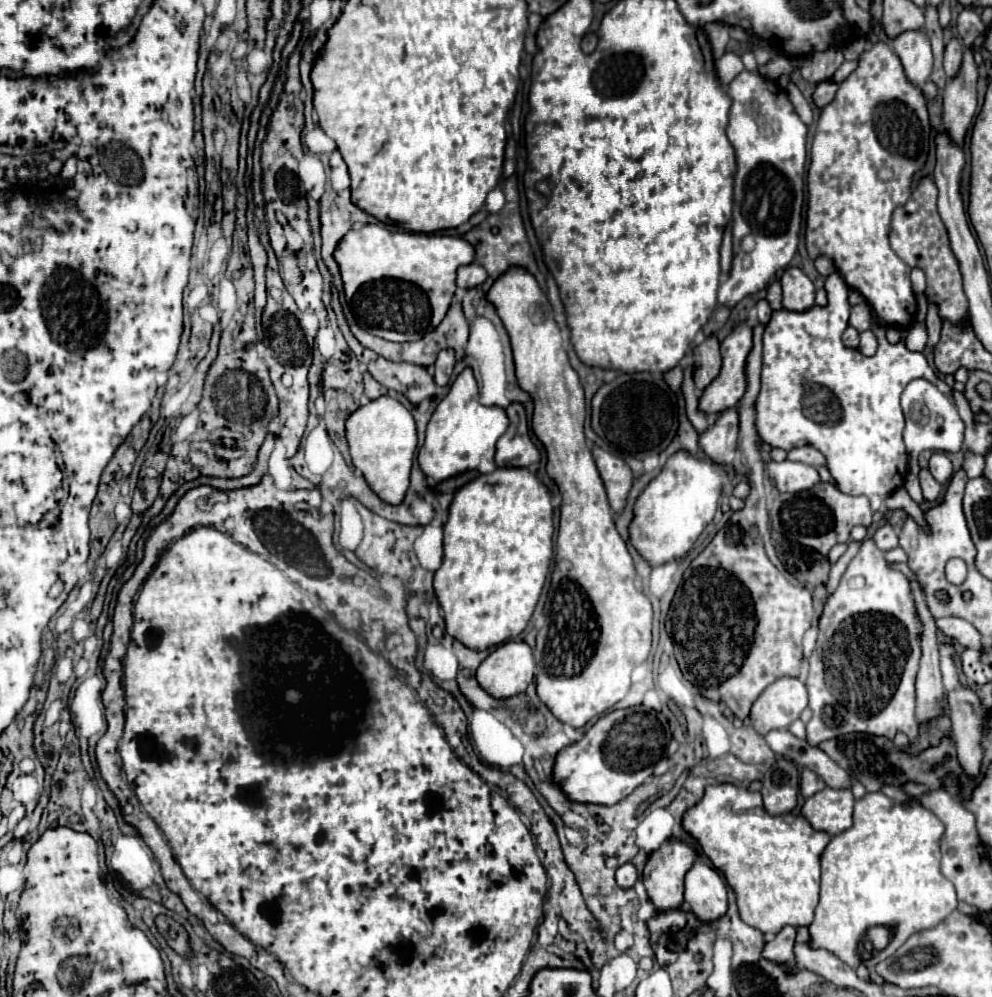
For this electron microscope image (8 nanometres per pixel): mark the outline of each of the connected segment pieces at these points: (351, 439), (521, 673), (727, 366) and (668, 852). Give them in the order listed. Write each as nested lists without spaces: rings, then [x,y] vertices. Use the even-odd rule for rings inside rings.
[[[380,396],[348,416],[346,438],[352,464],[364,474],[372,492],[388,504],[400,504],[408,490],[410,468],[416,450],[416,424],[412,414],[396,398]]]
[[[504,642],[478,666],[480,688],[494,698],[512,698],[528,688],[534,678],[532,648],[526,642]]]
[[[738,326],[728,334],[722,344],[722,370],[720,374],[704,388],[700,396],[698,410],[704,414],[724,412],[736,406],[746,390],[746,356],[752,348],[752,326]]]
[[[664,842],[650,854],[644,868],[644,886],[656,910],[676,910],[682,906],[684,876],[692,868],[696,852],[684,842]]]

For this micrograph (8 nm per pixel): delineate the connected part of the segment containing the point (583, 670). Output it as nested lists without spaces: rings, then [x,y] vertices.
[[[508,270],[508,274],[500,274],[500,278],[496,278],[488,290],[488,302],[496,306],[496,312],[510,336],[518,386],[528,392],[534,402],[532,430],[546,448],[546,472],[562,494],[552,584],[544,604],[544,626],[538,630],[534,648],[536,692],[560,722],[582,728],[590,718],[604,714],[626,696],[632,668],[648,658],[652,648],[652,604],[636,588],[632,558],[624,540],[616,532],[602,478],[584,438],[584,390],[578,374],[570,366],[566,350],[562,348],[560,326],[554,320],[554,310],[546,294],[538,286],[536,278],[528,274],[528,270]]]

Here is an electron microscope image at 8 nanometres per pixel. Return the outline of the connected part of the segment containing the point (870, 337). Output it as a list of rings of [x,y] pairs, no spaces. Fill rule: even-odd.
[[[866,330],[860,334],[860,352],[864,356],[872,356],[878,348],[878,342],[876,342],[876,336],[872,334],[872,330]]]

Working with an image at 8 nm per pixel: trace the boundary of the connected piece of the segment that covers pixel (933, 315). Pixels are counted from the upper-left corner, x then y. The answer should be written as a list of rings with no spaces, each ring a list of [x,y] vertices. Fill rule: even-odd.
[[[936,304],[928,306],[928,316],[926,316],[926,332],[928,332],[928,342],[926,348],[934,348],[936,342],[940,340],[940,328],[942,328],[942,320],[938,316],[938,308]]]

